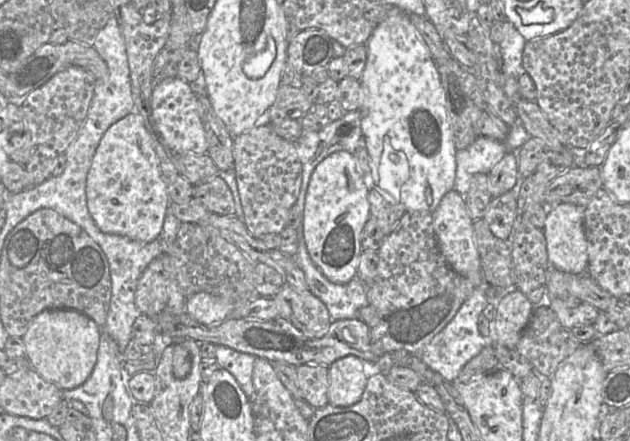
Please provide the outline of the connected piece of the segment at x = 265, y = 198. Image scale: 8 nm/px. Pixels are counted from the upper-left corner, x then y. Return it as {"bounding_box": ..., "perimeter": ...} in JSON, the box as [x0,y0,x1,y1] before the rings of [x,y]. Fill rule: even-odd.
{"bounding_box":[233,125,302,238],"perimeter":[[[272,125],[255,126],[233,138],[233,169],[249,233],[260,238],[285,228],[289,213],[300,193],[302,164],[294,143],[279,137]]]}

